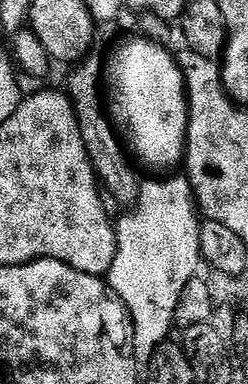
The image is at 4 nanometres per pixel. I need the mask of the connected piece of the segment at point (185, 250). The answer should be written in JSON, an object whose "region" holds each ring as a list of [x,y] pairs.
{"region":[[[150,177],[154,179],[143,178],[138,184],[138,199],[132,204],[131,213],[127,219],[117,220],[116,230],[118,233],[118,252],[116,257],[112,261],[110,270],[108,272],[108,286],[126,307],[126,310],[130,313],[130,320],[134,323],[134,359],[138,362],[139,368],[146,368],[148,361],[152,357],[152,353],[164,342],[167,342],[170,329],[175,326],[174,314],[176,313],[176,305],[180,299],[184,287],[188,285],[190,281],[196,278],[199,274],[198,263],[203,262],[202,250],[200,249],[200,241],[198,240],[198,228],[200,226],[200,212],[194,202],[194,190],[190,185],[189,179],[185,177],[179,177],[179,179],[166,179],[170,177]]]}

